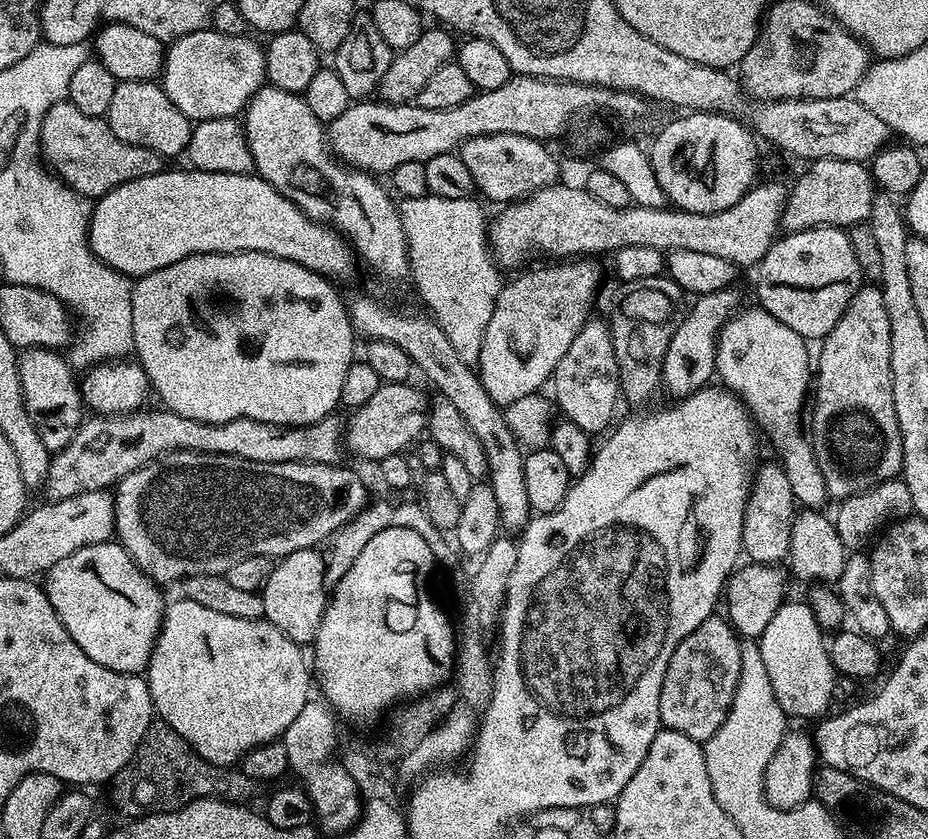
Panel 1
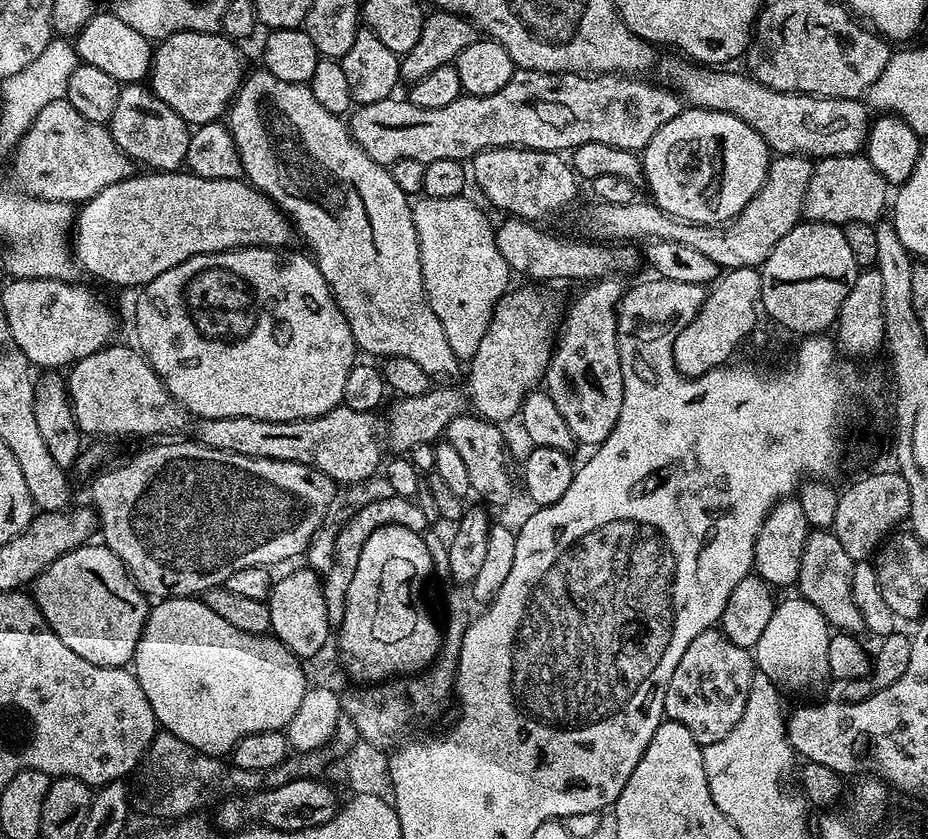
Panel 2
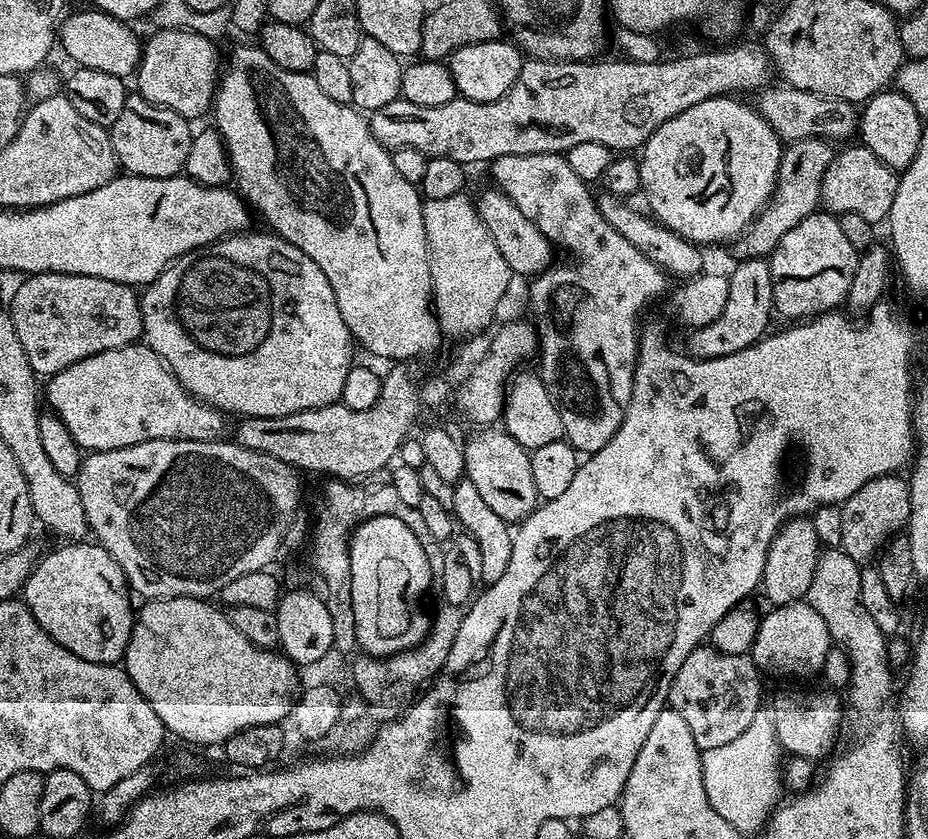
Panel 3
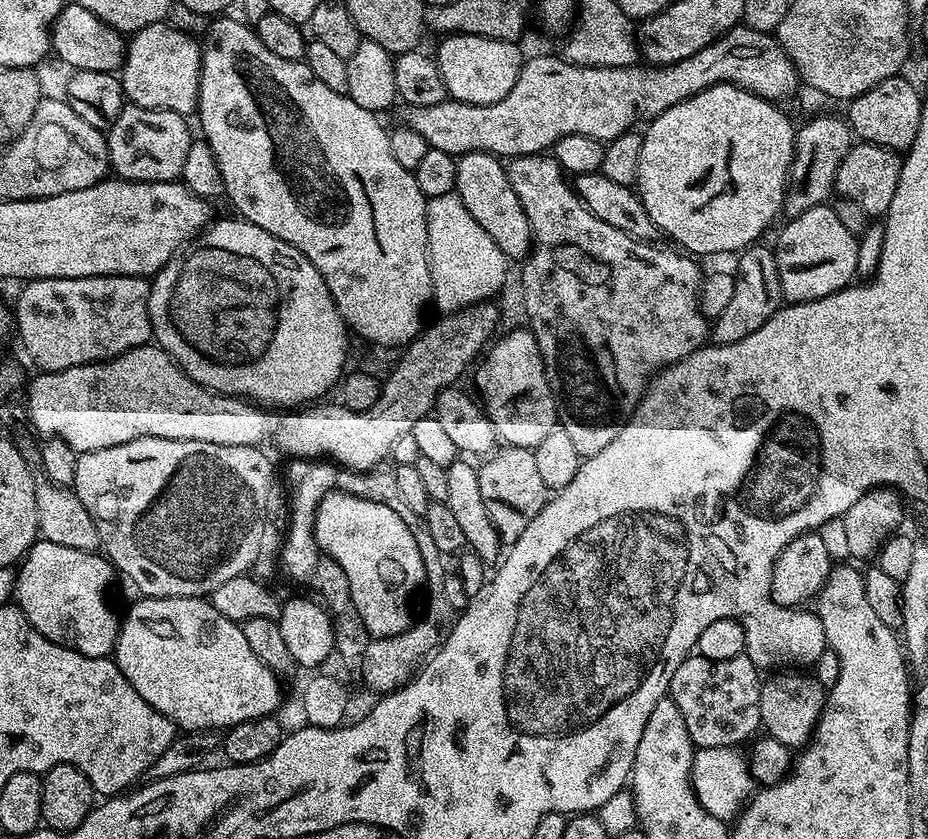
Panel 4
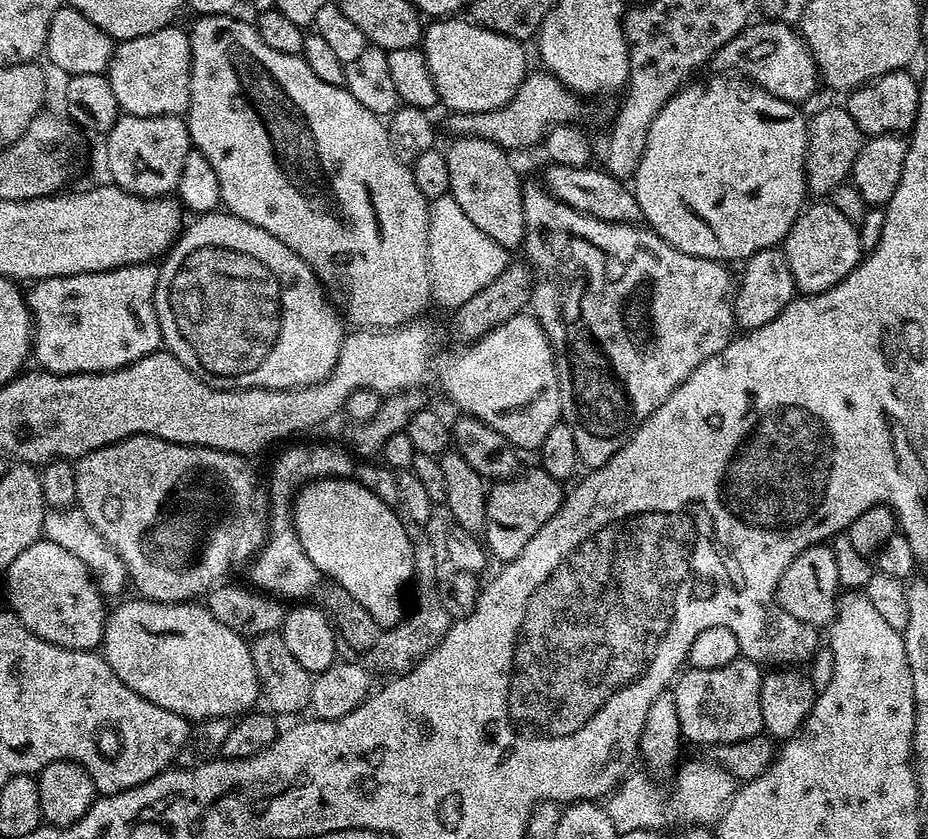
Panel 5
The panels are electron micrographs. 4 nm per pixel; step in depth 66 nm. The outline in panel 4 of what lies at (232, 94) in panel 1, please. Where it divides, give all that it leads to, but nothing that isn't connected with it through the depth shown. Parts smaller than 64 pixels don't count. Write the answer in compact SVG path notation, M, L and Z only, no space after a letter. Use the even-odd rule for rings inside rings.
M168 22L151 24L131 33L124 62L118 72L127 103L191 117L198 102L201 51L201 41L195 35L183 32Z

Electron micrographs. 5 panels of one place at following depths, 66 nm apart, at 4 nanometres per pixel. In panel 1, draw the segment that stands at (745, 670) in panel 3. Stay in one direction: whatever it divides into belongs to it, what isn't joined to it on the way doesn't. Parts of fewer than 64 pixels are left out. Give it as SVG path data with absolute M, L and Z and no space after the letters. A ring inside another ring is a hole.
M720 614L706 618L698 630L682 638L662 680L660 723L664 728L678 730L678 734L686 734L686 738L703 742L726 722L742 670L740 642L735 628Z

